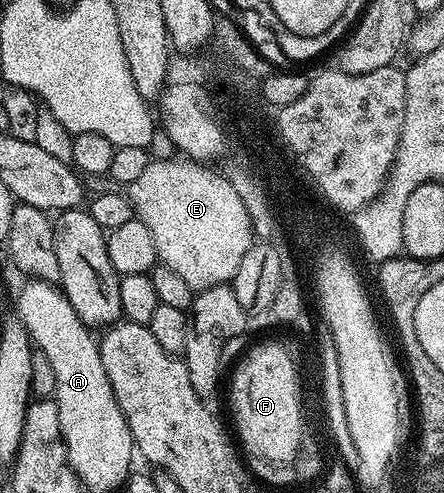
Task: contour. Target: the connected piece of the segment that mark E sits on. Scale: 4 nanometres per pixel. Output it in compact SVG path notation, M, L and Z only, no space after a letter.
M185 157L177 158L155 158L141 177L128 185L128 194L135 216L148 225L152 241L156 241L158 263L173 269L197 293L221 283L229 284L233 280L244 253L248 253L251 243L255 242L256 227L248 209L244 209L244 201L240 201L237 186L231 180L229 183L224 176L217 175L211 166L195 163Z

